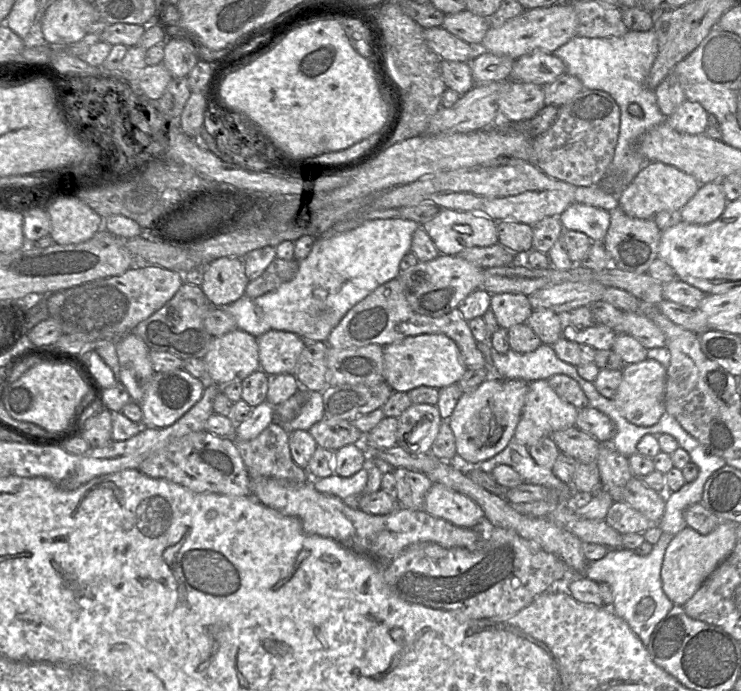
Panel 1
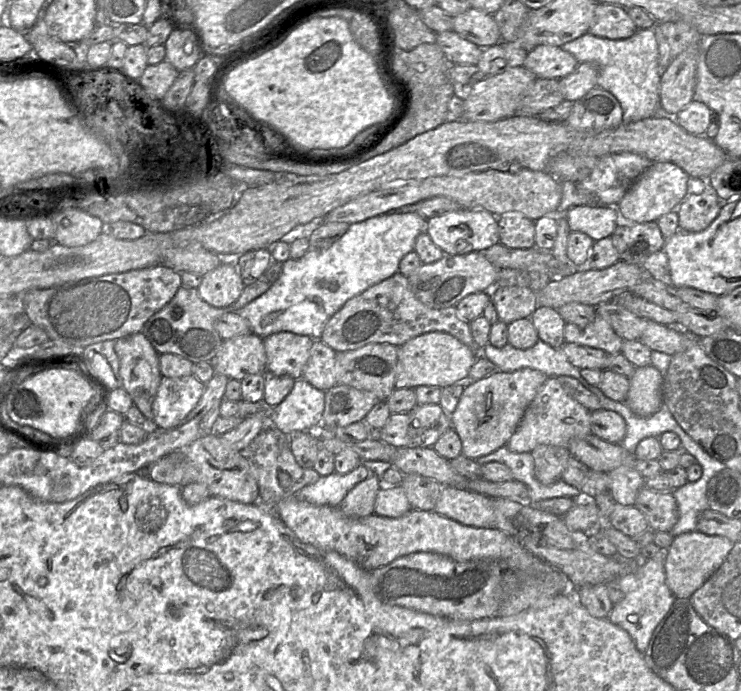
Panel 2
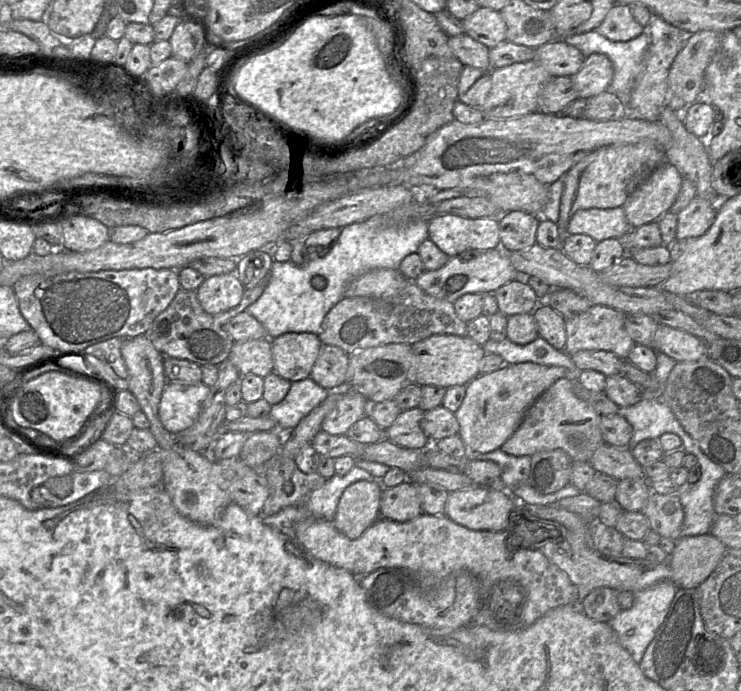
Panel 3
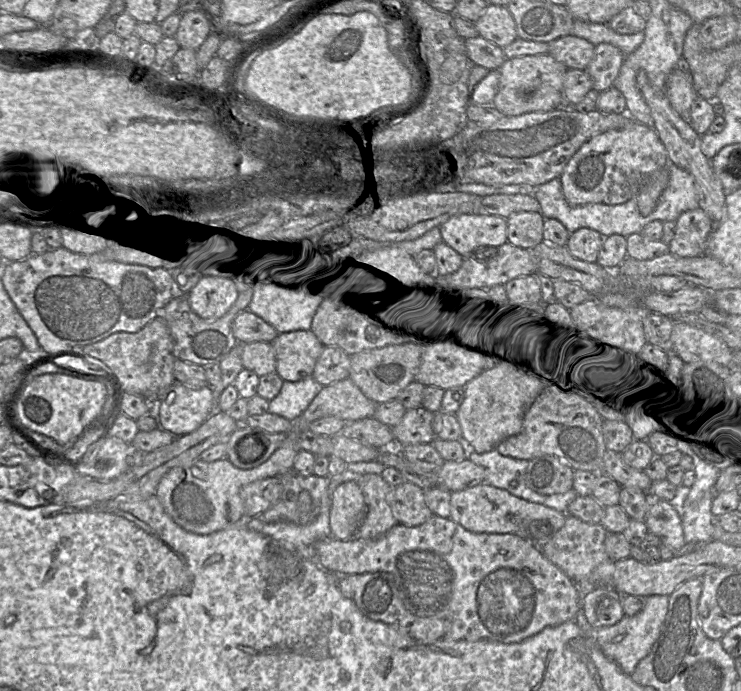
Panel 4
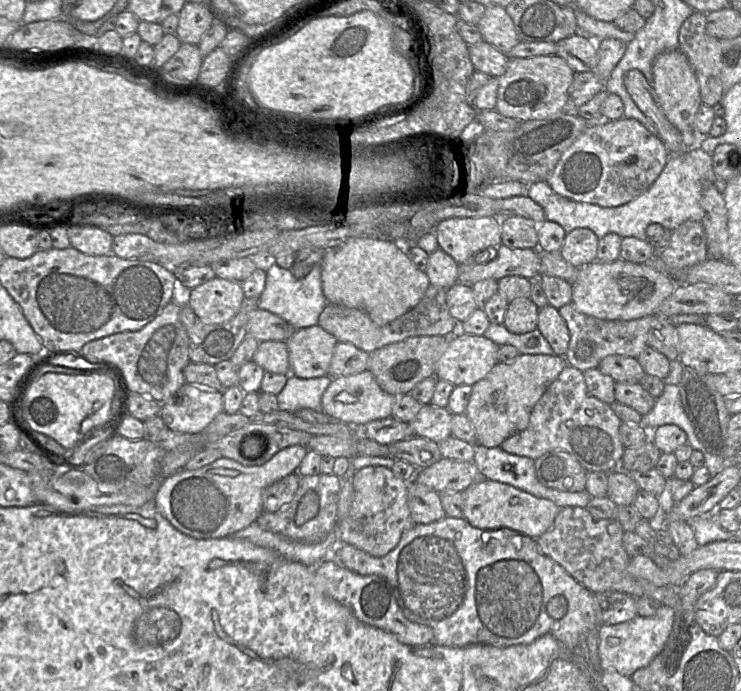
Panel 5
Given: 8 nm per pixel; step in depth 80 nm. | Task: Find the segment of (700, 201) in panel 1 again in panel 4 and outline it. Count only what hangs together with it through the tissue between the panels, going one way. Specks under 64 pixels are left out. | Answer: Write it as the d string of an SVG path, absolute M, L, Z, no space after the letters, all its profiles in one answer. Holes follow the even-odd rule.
M700 207L683 212L676 220L668 252L681 258L704 255L707 239L714 227L711 218Z

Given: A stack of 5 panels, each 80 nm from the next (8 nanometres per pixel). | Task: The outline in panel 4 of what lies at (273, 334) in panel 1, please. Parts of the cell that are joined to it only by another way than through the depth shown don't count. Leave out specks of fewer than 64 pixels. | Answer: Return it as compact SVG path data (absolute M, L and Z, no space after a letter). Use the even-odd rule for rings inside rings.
M310 329L280 333L272 344L276 353L276 372L290 382L312 377L324 348Z

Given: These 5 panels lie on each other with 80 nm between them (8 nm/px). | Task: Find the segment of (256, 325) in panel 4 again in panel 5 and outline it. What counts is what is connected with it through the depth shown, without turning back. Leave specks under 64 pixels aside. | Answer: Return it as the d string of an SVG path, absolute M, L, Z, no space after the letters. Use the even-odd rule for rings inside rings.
M257 309L251 313L247 323L247 335L255 338L259 343L264 341L286 342L296 328L267 310Z

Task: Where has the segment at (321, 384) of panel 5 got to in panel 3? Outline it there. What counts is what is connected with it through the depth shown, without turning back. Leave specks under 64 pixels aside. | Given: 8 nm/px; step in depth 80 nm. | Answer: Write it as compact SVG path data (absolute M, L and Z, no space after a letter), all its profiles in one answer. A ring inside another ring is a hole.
M311 377L291 382L291 387L285 398L281 402L271 405L269 416L277 422L280 431L289 432L315 407L321 404L327 395L328 390L318 385Z

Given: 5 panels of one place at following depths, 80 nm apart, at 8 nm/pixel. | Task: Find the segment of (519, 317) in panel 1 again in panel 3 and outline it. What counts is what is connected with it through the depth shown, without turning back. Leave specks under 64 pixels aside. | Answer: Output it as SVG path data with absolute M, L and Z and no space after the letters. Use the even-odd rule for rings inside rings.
M512 280L499 287L494 295L499 311L505 316L532 313L540 300L528 283Z

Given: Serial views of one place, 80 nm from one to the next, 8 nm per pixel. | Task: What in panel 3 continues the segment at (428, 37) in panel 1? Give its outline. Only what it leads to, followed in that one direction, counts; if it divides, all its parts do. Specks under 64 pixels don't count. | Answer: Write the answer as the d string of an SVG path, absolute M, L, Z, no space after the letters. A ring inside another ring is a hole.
M466 34L449 37L448 44L453 54L464 66L490 70L490 49L484 44Z

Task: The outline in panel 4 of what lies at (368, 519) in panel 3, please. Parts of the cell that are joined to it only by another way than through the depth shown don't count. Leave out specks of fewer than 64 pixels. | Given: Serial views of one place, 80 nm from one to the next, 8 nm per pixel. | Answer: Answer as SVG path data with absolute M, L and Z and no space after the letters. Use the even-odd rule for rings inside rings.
M356 481L340 484L333 493L330 510L331 535L339 540L355 538L365 516L363 492Z

